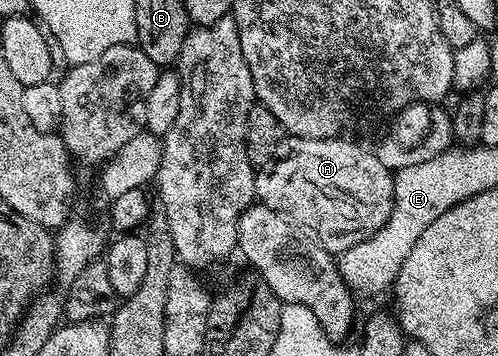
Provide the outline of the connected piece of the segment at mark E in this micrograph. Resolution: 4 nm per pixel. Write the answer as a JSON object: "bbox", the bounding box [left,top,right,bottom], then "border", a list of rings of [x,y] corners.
{"bbox":[337,148,470,296],"border":[[[453,148],[426,161],[424,170],[415,165],[395,173],[395,200],[386,224],[374,236],[354,245],[337,259],[339,274],[353,293],[374,296],[386,289],[389,291],[422,232],[443,212],[450,210],[449,206],[444,206],[444,198],[456,198],[458,203],[470,198],[469,194],[456,194],[456,190],[452,190],[452,158],[460,158],[460,148]]]}

